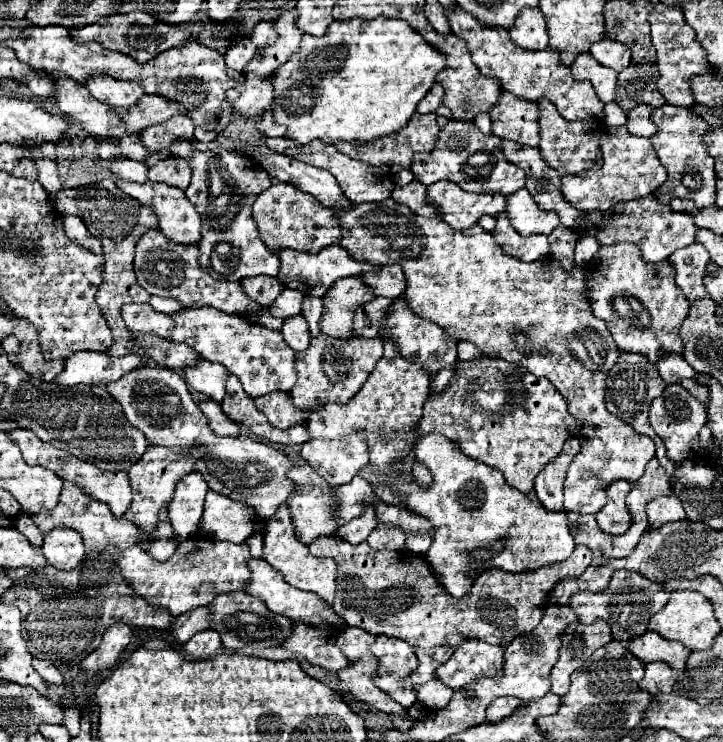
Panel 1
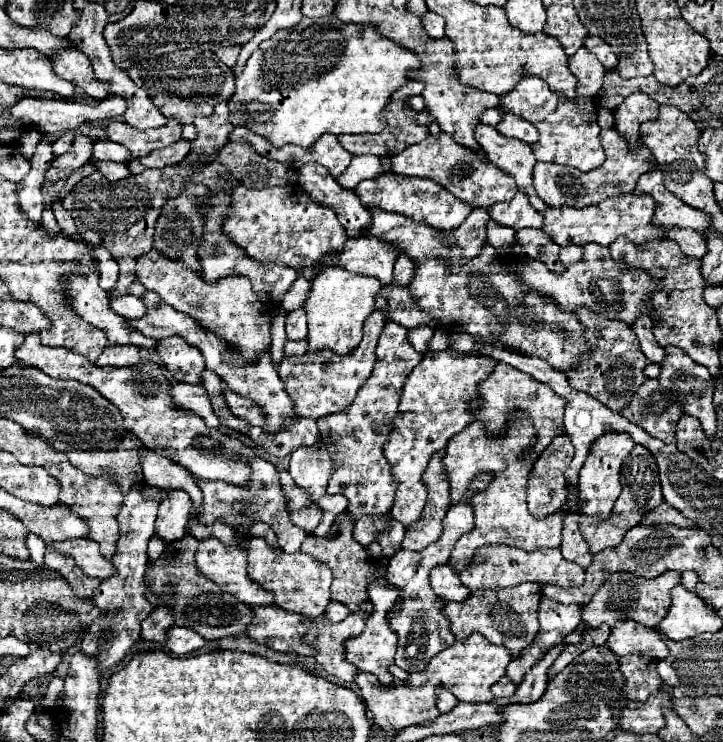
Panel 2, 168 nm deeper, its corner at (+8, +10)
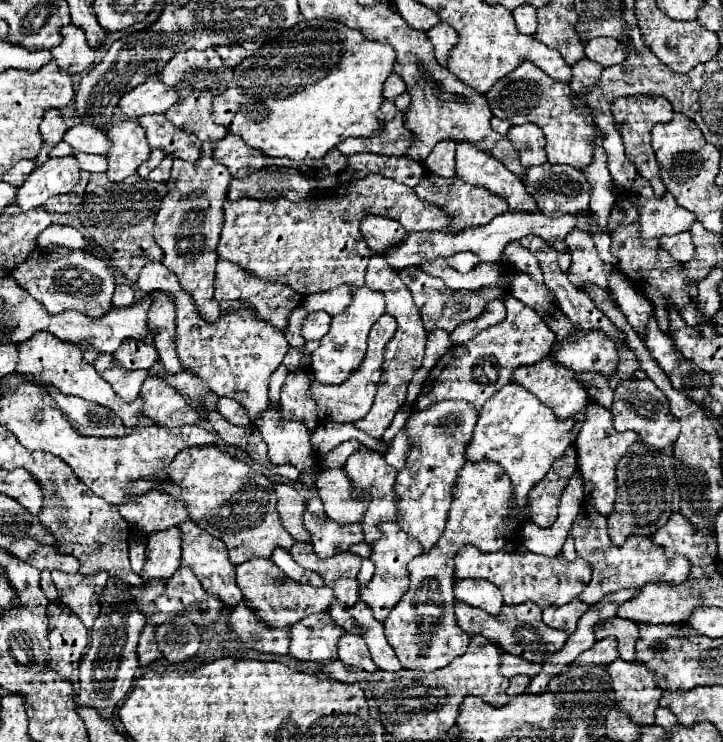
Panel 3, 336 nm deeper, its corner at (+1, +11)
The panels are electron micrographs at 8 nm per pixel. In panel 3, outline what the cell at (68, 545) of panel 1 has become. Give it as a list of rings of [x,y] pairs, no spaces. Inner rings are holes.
[[[52,571],[52,581],[58,589],[60,601],[74,609],[74,613],[78,613],[86,629],[92,629],[94,619],[100,613],[98,595],[108,581],[106,573],[96,573],[96,577],[82,577],[80,573],[70,575],[62,571]]]

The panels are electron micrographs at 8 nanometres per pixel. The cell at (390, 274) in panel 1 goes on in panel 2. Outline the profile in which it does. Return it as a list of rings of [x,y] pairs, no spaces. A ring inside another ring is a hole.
[[[399,256],[393,268],[393,284],[395,286],[407,286],[413,274],[413,266],[411,266],[411,258],[403,258]]]

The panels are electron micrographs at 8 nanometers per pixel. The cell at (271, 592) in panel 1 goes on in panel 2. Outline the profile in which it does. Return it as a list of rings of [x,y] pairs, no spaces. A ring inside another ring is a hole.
[[[201,540],[199,548],[197,548],[197,554],[195,554],[195,562],[197,562],[201,574],[211,578],[215,584],[219,584],[219,588],[223,592],[229,592],[235,598],[239,598],[239,602],[247,602],[249,606],[269,606],[269,604],[273,604],[275,594],[261,588],[247,574],[247,550],[245,548],[223,546],[217,540]]]

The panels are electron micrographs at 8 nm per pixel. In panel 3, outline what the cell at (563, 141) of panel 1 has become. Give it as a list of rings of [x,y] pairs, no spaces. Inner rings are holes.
[[[522,61],[516,69],[498,79],[498,83],[486,93],[486,99],[494,117],[510,121],[512,125],[528,121],[544,131],[548,163],[564,163],[578,169],[590,165],[596,127],[592,123],[592,113],[586,107],[574,107],[574,93],[568,83],[552,79],[530,61]]]

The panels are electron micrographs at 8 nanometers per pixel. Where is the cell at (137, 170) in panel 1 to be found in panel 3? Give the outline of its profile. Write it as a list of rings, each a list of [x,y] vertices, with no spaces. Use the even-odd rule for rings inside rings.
[[[74,125],[70,127],[62,137],[70,147],[82,151],[82,153],[94,153],[94,155],[106,155],[110,149],[110,141],[106,133],[100,129],[88,127],[88,125]]]

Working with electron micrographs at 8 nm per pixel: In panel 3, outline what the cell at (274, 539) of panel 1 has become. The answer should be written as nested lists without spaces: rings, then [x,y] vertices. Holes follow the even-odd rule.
[[[254,559],[246,561],[236,567],[236,585],[240,587],[244,595],[244,603],[258,615],[262,623],[268,627],[290,627],[304,617],[312,613],[322,613],[328,609],[332,601],[332,589],[330,587],[310,587],[310,585],[298,585],[296,581],[290,581],[270,559]]]

